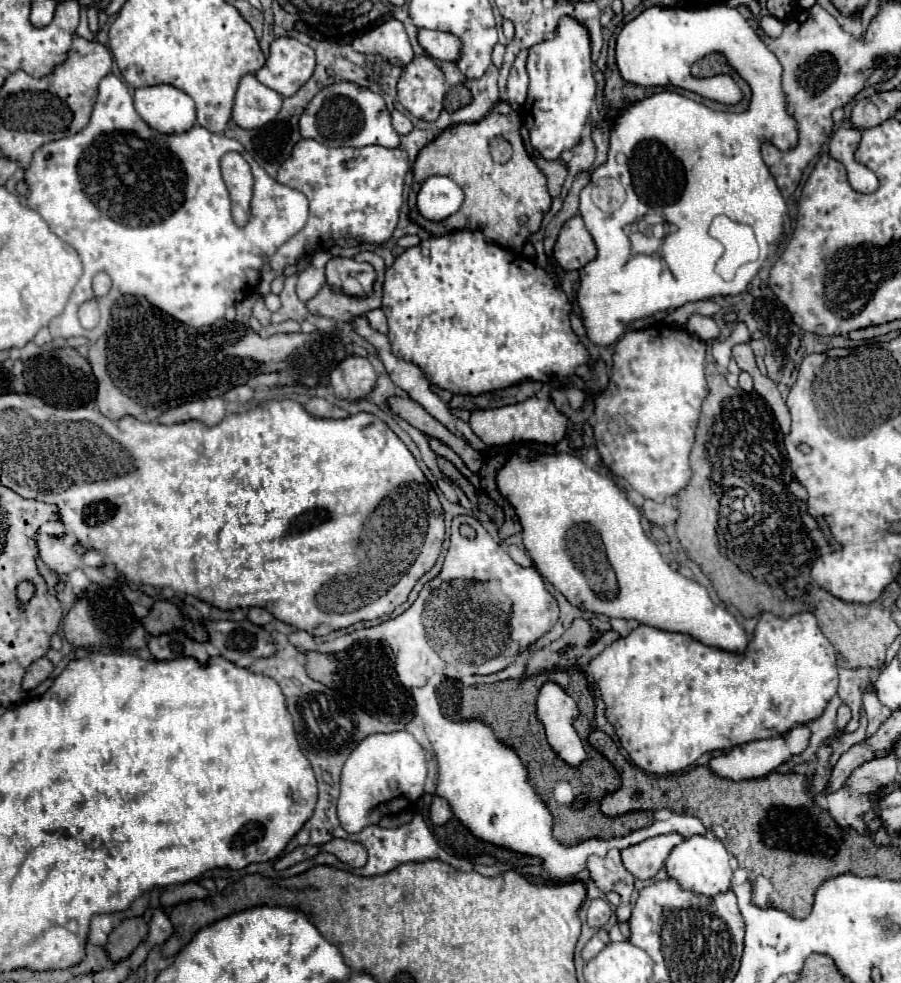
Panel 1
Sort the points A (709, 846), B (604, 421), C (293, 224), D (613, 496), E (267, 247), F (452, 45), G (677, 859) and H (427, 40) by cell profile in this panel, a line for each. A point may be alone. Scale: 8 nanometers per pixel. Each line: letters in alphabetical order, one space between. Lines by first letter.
A G
B
C E
D
F H

